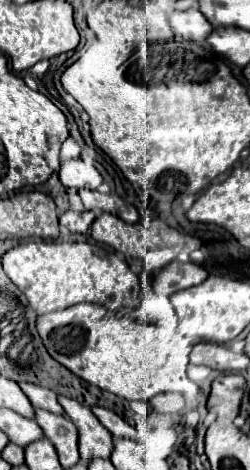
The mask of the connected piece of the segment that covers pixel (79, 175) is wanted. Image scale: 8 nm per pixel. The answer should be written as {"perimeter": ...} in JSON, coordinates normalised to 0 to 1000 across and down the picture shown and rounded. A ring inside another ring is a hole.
{"perimeter":[[[328,336],[240,340],[240,387],[272,396],[400,396],[416,387],[408,370],[368,353],[344,349]]]}

